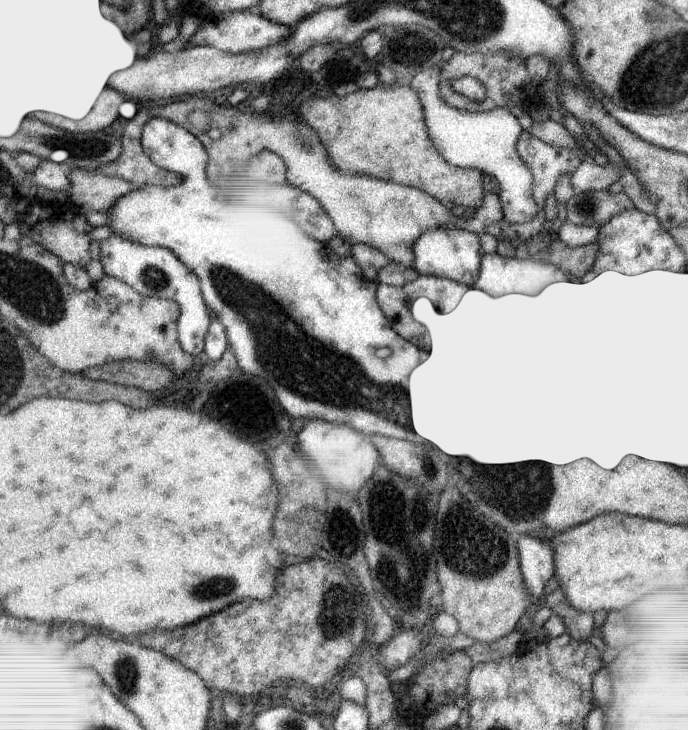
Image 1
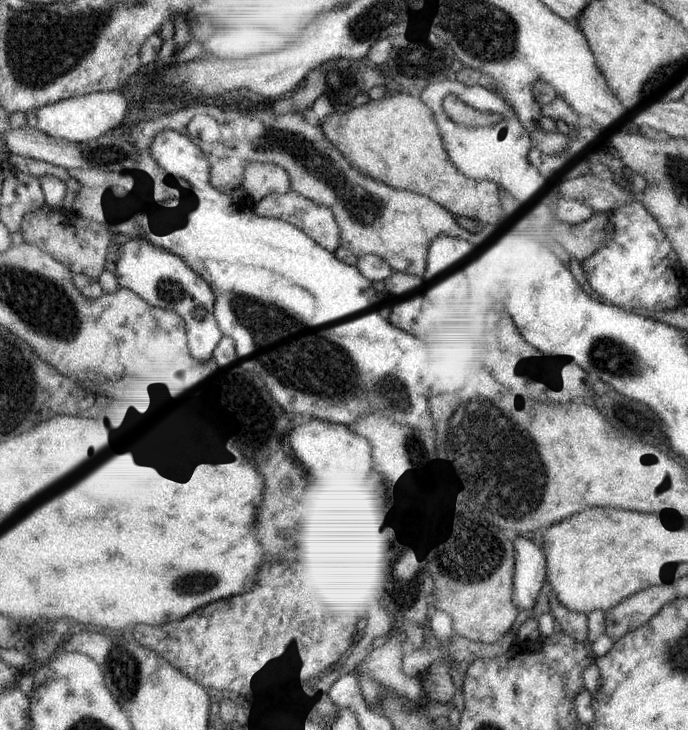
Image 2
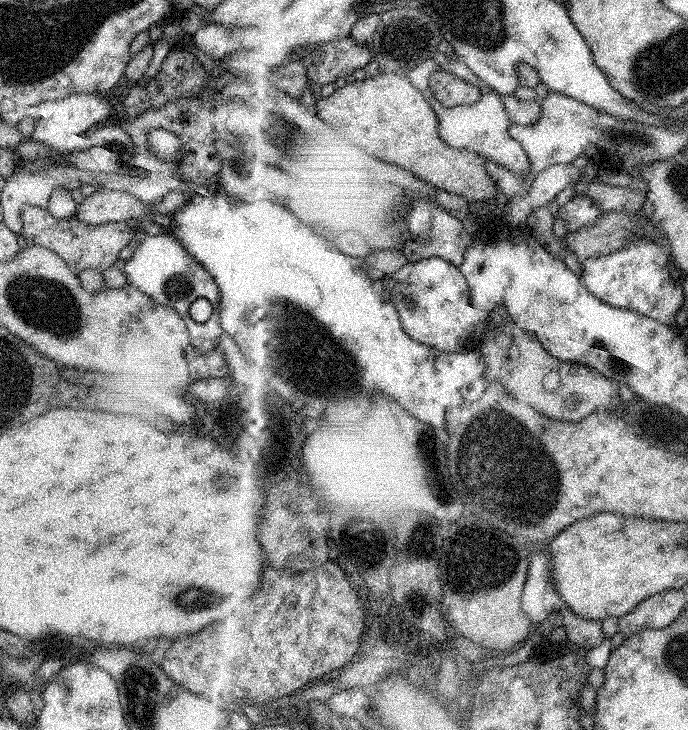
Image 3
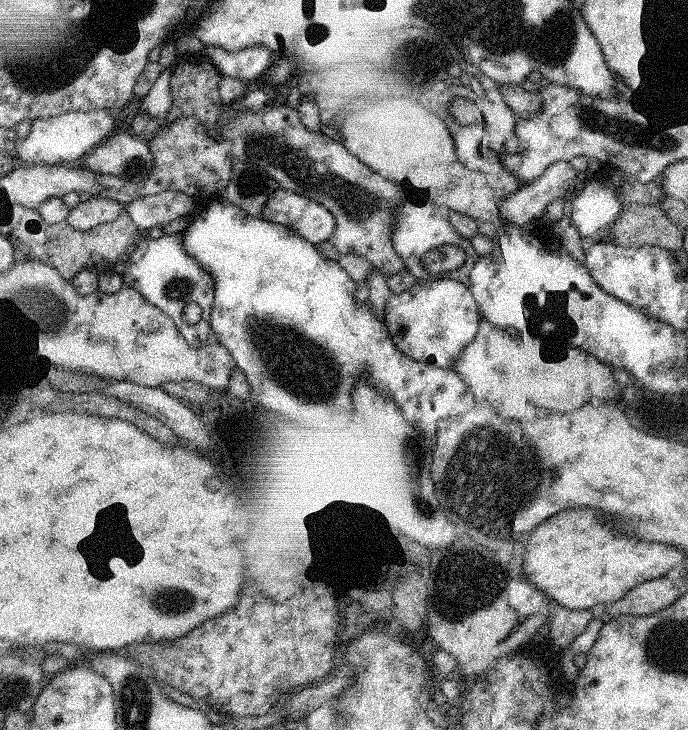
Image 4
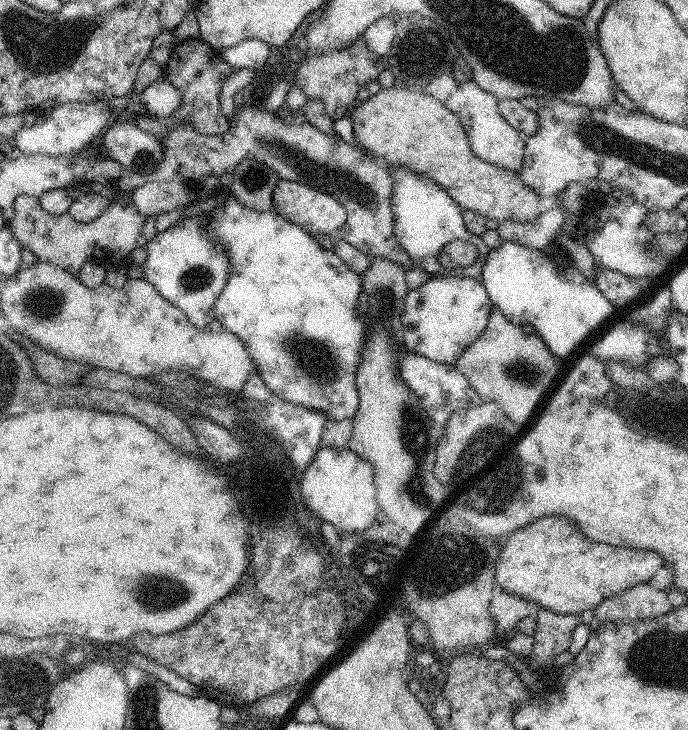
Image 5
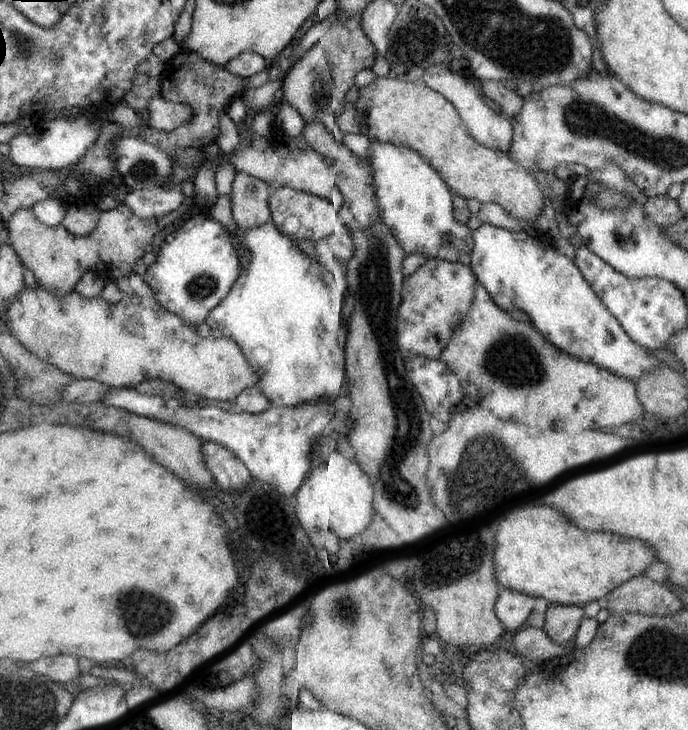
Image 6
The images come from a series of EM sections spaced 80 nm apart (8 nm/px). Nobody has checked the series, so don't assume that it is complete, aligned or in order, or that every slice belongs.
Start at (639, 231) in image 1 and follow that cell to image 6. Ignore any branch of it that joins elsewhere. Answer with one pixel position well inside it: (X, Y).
(650, 311)

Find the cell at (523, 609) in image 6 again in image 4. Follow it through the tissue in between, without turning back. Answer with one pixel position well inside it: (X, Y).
(526, 599)

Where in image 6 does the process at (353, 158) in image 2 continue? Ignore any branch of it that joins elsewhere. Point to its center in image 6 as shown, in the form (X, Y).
(391, 110)

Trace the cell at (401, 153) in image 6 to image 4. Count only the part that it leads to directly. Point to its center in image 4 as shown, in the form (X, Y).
(419, 229)

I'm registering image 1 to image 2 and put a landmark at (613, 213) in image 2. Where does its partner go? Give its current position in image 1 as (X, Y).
(622, 227)

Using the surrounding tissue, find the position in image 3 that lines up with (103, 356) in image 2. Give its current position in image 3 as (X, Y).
(102, 351)

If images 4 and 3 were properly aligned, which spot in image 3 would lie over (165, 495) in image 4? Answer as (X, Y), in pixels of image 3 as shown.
(173, 492)

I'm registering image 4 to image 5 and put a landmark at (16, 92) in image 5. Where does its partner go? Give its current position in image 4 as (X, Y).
(14, 103)

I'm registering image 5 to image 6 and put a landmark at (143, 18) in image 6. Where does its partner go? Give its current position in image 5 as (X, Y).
(145, 9)

